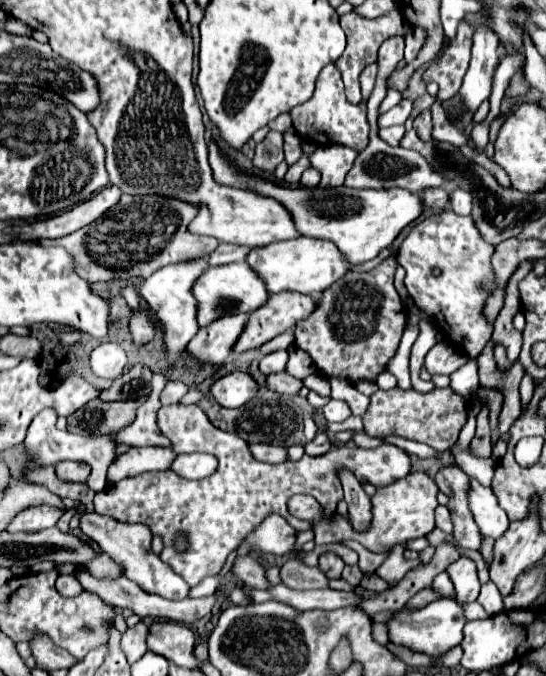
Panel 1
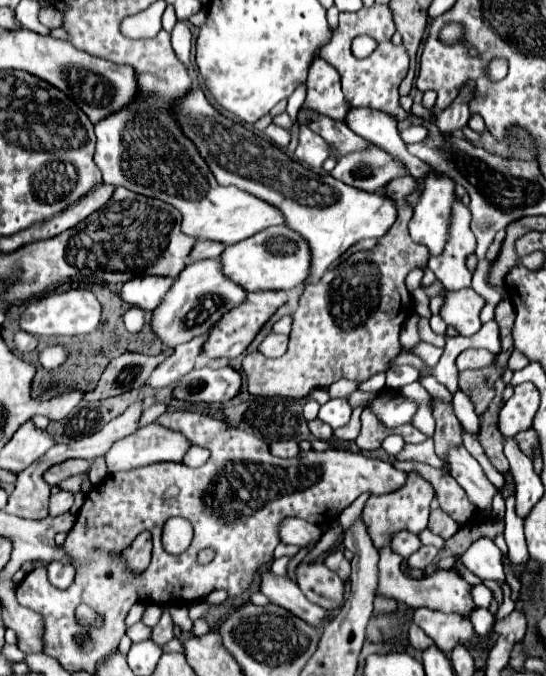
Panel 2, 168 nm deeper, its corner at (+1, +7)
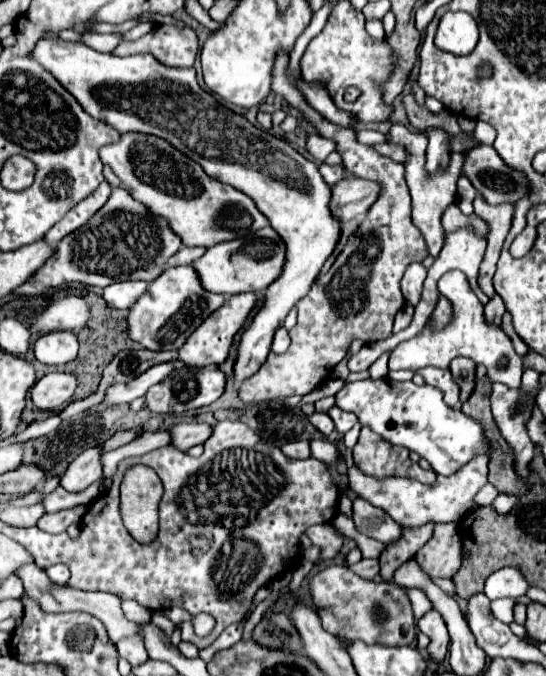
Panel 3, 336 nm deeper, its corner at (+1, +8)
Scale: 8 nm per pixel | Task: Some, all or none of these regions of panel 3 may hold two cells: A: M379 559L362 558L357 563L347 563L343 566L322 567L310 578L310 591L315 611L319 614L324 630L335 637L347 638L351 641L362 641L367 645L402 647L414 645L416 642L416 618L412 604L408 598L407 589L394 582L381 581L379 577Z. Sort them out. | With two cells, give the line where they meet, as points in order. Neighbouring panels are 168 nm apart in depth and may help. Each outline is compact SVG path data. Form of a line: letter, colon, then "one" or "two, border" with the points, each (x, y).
A: two, border (346, 564), (365, 579), (377, 578)

